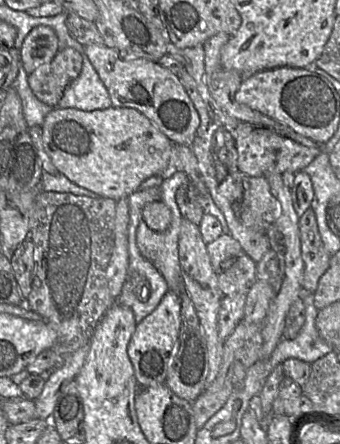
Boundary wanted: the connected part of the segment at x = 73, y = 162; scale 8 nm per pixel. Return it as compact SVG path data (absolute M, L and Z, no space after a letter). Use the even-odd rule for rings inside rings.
M53 107L50 112L46 115L42 129L42 146L44 152L46 153L48 159L55 166L58 173L66 176L70 181L90 190L101 197L112 198L114 200L119 200L121 198L127 198L130 194L135 192L140 184L146 179L160 174L166 174L170 172L169 170L169 158L171 155L171 149L174 144L170 139L164 135L146 116L133 108L122 108L122 107L109 107L104 110L94 110L94 111L81 111L75 108L59 108Z

